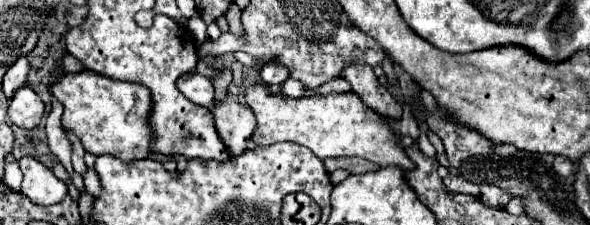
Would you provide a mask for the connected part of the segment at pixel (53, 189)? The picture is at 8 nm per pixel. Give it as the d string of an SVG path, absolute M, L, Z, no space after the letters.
M34 157L20 159L20 169L24 173L20 191L32 203L54 205L68 193L68 187L46 165L36 161Z

